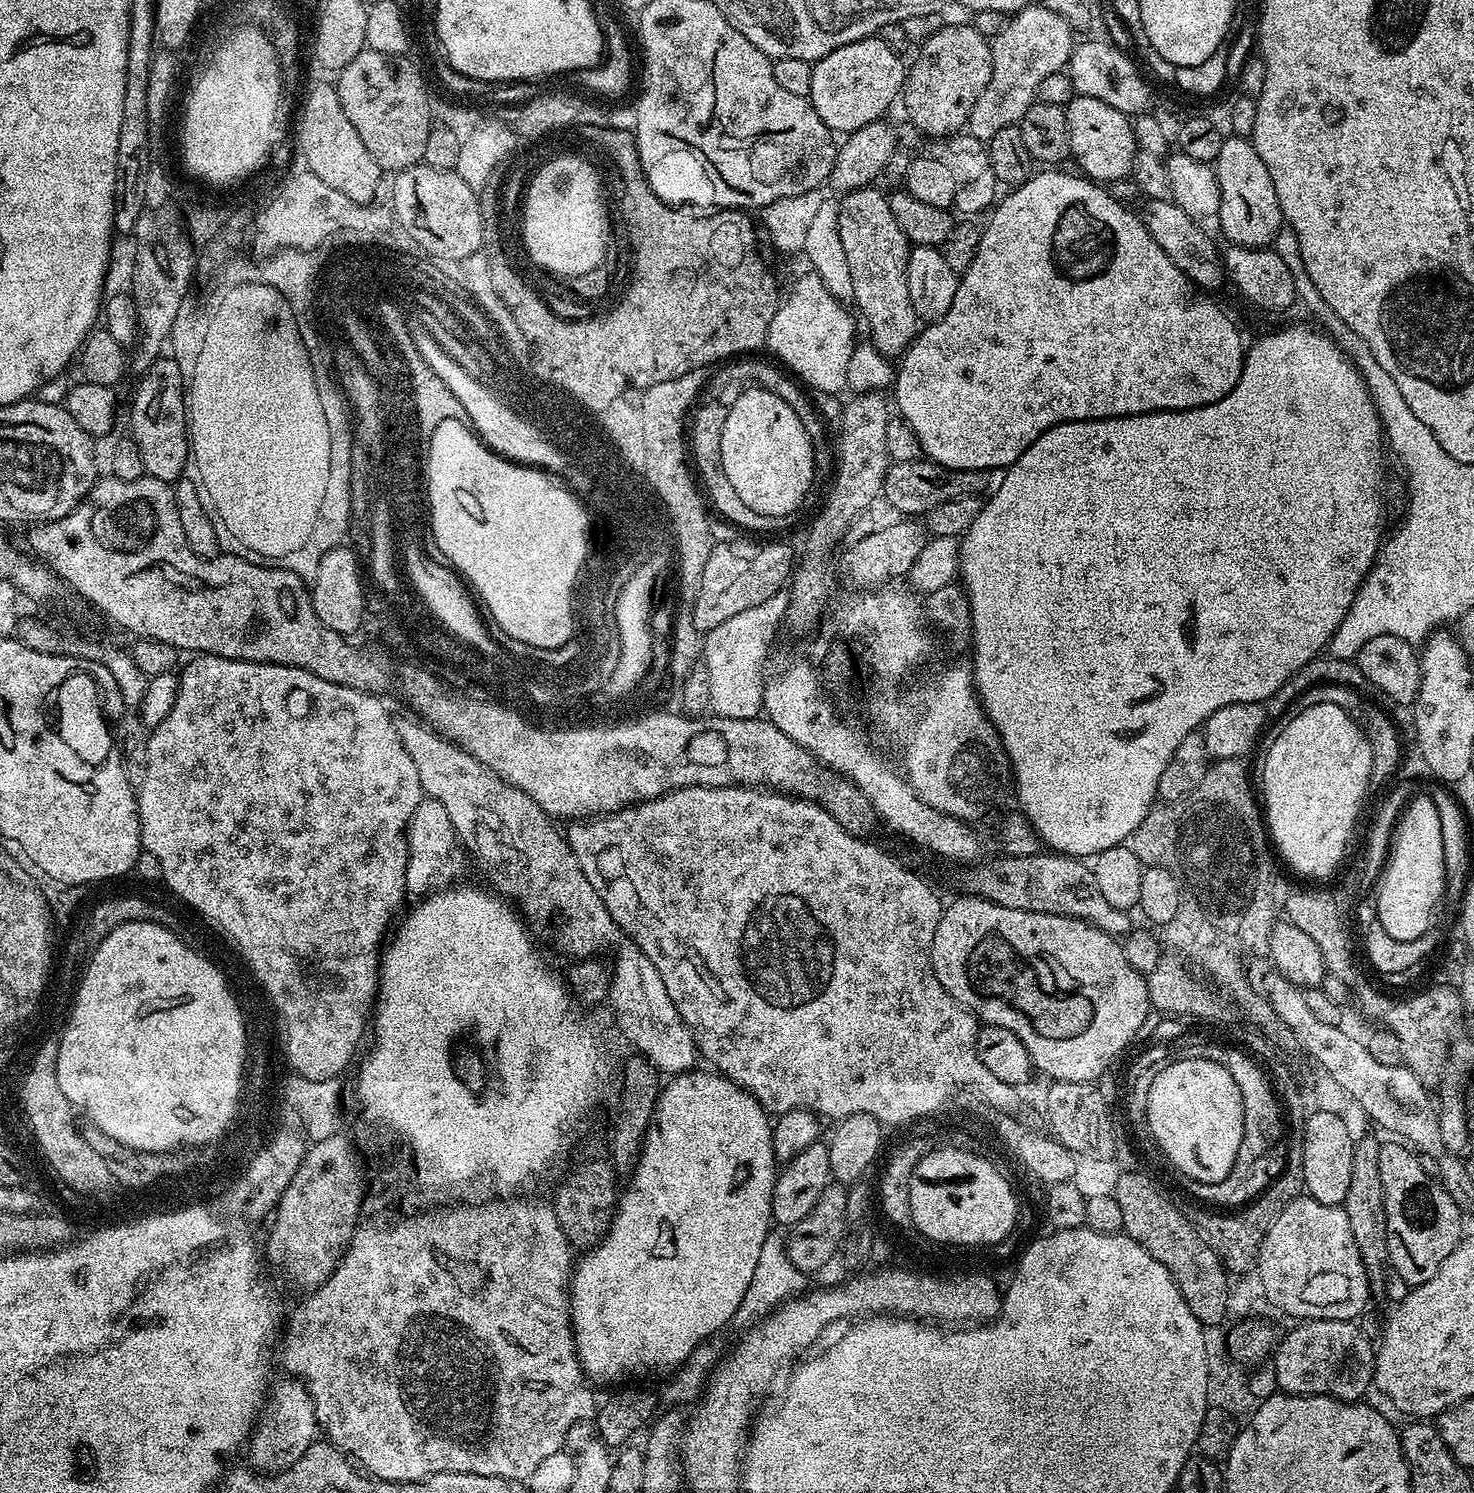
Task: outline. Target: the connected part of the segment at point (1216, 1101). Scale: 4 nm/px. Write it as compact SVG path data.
M1208 1060L1174 1062L1166 1065L1150 1086L1147 1121L1155 1147L1164 1151L1165 1158L1182 1175L1189 1176L1187 1179L1197 1184L1217 1184L1230 1174L1234 1158L1238 1158L1238 1146L1242 1146L1242 1094L1238 1094L1238 1085L1223 1064Z

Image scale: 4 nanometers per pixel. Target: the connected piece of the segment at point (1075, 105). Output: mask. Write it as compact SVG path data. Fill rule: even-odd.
M1075 95L1064 108L1066 126L1070 134L1070 156L1081 173L1090 180L1109 182L1108 180L1128 180L1136 161L1137 147L1132 129L1133 121L1129 113L1114 110L1098 98L1086 98Z

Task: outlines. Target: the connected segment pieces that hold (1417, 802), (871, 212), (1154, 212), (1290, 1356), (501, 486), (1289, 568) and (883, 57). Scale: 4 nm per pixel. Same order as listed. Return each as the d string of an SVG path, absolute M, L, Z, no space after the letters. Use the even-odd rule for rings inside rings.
M1413 795L1404 805L1403 811L1392 831L1388 857L1374 888L1374 901L1377 906L1377 921L1386 934L1399 940L1413 940L1433 927L1432 911L1442 900L1444 891L1444 859L1442 858L1442 825L1438 819L1438 806L1434 806L1431 795Z
M876 186L859 188L847 193L839 201L838 238L842 238L842 250L846 250L846 262L850 262L850 278L854 281L852 300L860 307L864 320L868 323L870 343L881 354L889 358L899 358L912 345L918 331L918 317L910 302L910 290L906 290L906 266L910 245L898 218L888 205L888 196L880 193Z
M1170 198L1167 200L1149 200L1143 201L1144 209L1139 209L1138 215L1140 221L1150 230L1150 238L1166 250L1170 262L1182 270L1189 280L1201 290L1213 290L1226 284L1226 273L1224 271L1224 262L1222 259L1221 249L1216 249L1216 244L1203 232L1201 225L1182 206L1178 206Z
M1310 1320L1297 1323L1279 1337L1271 1368L1276 1371L1276 1387L1289 1396L1332 1396L1356 1402L1371 1384L1374 1344L1351 1320Z
M461 420L442 422L434 430L426 453L430 536L436 539L445 557L440 556L467 581L479 603L488 607L504 636L519 637L519 641L535 646L557 648L560 640L568 636L568 588L572 588L572 576L576 576L580 556L584 556L584 536L589 531L582 524L585 509L576 508L577 497L568 490L560 492L559 486L552 484L551 475L536 474L540 476L527 480L520 476L519 470L513 461L498 458L478 435L462 426Z
M1292 324L1292 325L1290 325L1290 326L1289 326L1289 328L1280 328L1280 329L1278 329L1278 330L1277 330L1277 332L1268 332L1268 333L1266 333L1266 334L1265 334L1265 336L1260 336L1260 337L1258 337L1258 338L1257 338L1257 340L1256 340L1256 345L1254 345L1254 346L1253 346L1253 348L1252 348L1252 345L1251 345L1251 347L1249 347L1249 348L1248 348L1248 349L1247 349L1247 352L1246 352L1246 355L1245 355L1245 357L1244 357L1244 369L1243 369L1243 370L1242 370L1242 374L1241 374L1241 375L1240 375L1240 377L1239 377L1239 378L1238 378L1238 382L1237 382L1237 383L1236 383L1236 385L1235 385L1235 386L1234 386L1234 390L1230 390L1230 394L1226 394L1226 398L1222 398L1222 399L1221 399L1221 400L1219 400L1219 401L1218 401L1218 402L1210 402L1210 403L1209 403L1209 404L1207 404L1207 405L1206 405L1206 406L1202 406L1202 407L1201 407L1201 408L1185 408L1185 409L1184 409L1184 411L1183 411L1183 412L1143 412L1143 413L1142 413L1142 414L1138 414L1138 415L1137 415L1137 416L1115 416L1115 417L1114 417L1114 418L1110 418L1110 419L1109 419L1109 420L1075 420L1075 421L1074 421L1074 422L1066 422L1066 423L1065 423L1065 424L1056 424L1056 425L1055 425L1055 426L1053 426L1053 428L1051 428L1051 429L1050 429L1050 430L1046 430L1046 431L1045 431L1045 432L1044 432L1044 433L1042 433L1042 435L1041 435L1041 436L1039 436L1039 438L1037 438L1037 439L1036 439L1036 440L1035 440L1035 441L1034 441L1034 443L1033 443L1033 444L1032 444L1032 445L1030 445L1030 446L1029 446L1029 447L1028 447L1028 448L1027 448L1027 449L1026 449L1026 451L1025 451L1025 452L1024 452L1024 453L1023 453L1023 454L1021 454L1021 455L1020 455L1020 456L1019 456L1019 457L1018 457L1018 459L1016 459L1016 460L1015 460L1015 461L1014 461L1014 463L1013 463L1013 464L1009 464L1009 465L1008 465L1008 467L1007 467L1007 469L1006 469L1006 471L1005 471L1005 472L1004 472L1004 473L1003 473L1003 475L1001 475L1001 476L1004 476L1004 475L1005 475L1005 476L1004 476L1004 477L1002 477L1002 478L1001 478L1001 480L1000 480L1000 485L998 485L998 486L997 486L997 488L996 488L996 493L994 493L994 492L995 492L995 488L994 488L994 491L993 491L993 492L992 492L992 493L991 493L991 495L989 495L989 496L988 496L988 497L987 497L987 499L988 499L988 498L989 498L989 500L987 500L987 499L985 499L985 500L984 500L984 501L983 501L983 504L982 504L982 507L981 507L981 509L980 509L980 513L979 513L979 514L978 514L978 518L974 518L974 522L973 522L973 523L972 523L972 524L971 524L971 526L969 526L969 527L968 527L968 531L967 531L967 532L965 532L965 533L964 533L964 535L963 535L963 537L962 537L962 539L961 539L961 540L960 540L960 541L959 541L959 547L960 547L960 557L959 557L959 575L960 575L960 576L961 576L961 577L962 577L962 578L963 578L963 576L964 576L964 580L963 580L963 579L962 579L962 587L963 587L963 589L964 589L964 591L965 591L965 592L967 592L967 593L968 593L968 607L969 607L969 608L971 608L971 609L972 609L972 634L971 634L971 637L970 637L970 649L971 649L971 648L972 648L972 652L973 652L973 656L972 656L972 660L971 660L971 659L970 659L970 667L971 667L971 669L972 669L972 678L973 678L973 681L974 681L974 683L975 683L975 685L976 685L976 695L977 695L977 696L979 696L979 698L980 698L980 702L981 702L981 704L983 704L983 706L984 706L984 712L985 712L985 714L987 714L987 715L988 715L988 720L989 720L989 722L991 722L991 723L992 723L992 725L993 725L993 726L995 726L995 727L996 727L996 732L997 732L997 733L998 733L998 735L1000 735L1000 740L1001 740L1001 742L1003 742L1003 744L1004 744L1004 749L1005 749L1005 750L1006 750L1006 754L1007 754L1007 755L1008 755L1008 760L1009 760L1009 762L1011 762L1011 763L1012 763L1012 774L1013 774L1013 777L1014 777L1014 793L1015 793L1015 795L1016 795L1016 799L1018 799L1018 801L1019 801L1019 809L1020 809L1020 811L1022 811L1022 812L1023 812L1023 814L1024 814L1024 816L1025 816L1025 818L1027 818L1027 819L1028 819L1028 820L1029 820L1029 822L1030 822L1030 823L1031 823L1031 824L1032 824L1032 828L1033 828L1033 830L1034 830L1034 831L1035 831L1035 832L1036 832L1036 834L1037 834L1037 836L1039 836L1039 839L1040 839L1040 840L1041 840L1041 841L1043 841L1043 843L1044 843L1044 844L1045 844L1045 845L1046 845L1046 843L1048 843L1048 844L1049 844L1049 846L1050 846L1050 847L1052 847L1052 848L1049 848L1049 849L1051 849L1051 851L1052 851L1052 852L1053 852L1053 853L1056 853L1056 854L1063 854L1063 855L1066 855L1066 856L1075 856L1075 857L1077 857L1077 858L1095 858L1095 856L1097 856L1097 854L1099 854L1099 852L1101 852L1101 851L1102 851L1102 850L1110 850L1110 849L1111 849L1111 848L1113 848L1113 847L1114 847L1114 846L1118 846L1118 845L1119 845L1119 844L1123 844L1123 843L1125 843L1125 841L1127 841L1127 840L1128 840L1128 839L1129 839L1129 837L1131 837L1131 835L1132 835L1132 832L1133 832L1133 831L1134 831L1134 830L1138 830L1138 826L1139 826L1139 825L1140 825L1140 823L1141 823L1141 822L1142 822L1142 818L1146 818L1146 814L1147 814L1147 813L1148 813L1148 812L1149 812L1149 810L1151 810L1151 809L1152 809L1152 807L1153 807L1153 806L1154 806L1154 805L1155 805L1155 804L1156 804L1156 803L1157 803L1157 800L1158 800L1158 797L1157 797L1157 795L1156 795L1156 791L1157 791L1157 790L1158 790L1158 782L1159 782L1159 781L1160 781L1160 779L1161 779L1161 778L1162 778L1162 770L1166 770L1166 766L1167 766L1167 765L1168 765L1168 763L1169 763L1169 762L1170 762L1170 758L1174 758L1174 750L1175 750L1175 749L1176 749L1176 747L1178 747L1178 745L1180 745L1180 743L1182 743L1182 738L1186 738L1186 734L1190 734L1190 733L1191 733L1191 732L1195 732L1195 731L1197 731L1197 729L1199 729L1199 728L1200 728L1200 727L1201 727L1201 725L1203 725L1203 723L1204 723L1204 721L1205 721L1205 720L1209 720L1209 718L1210 718L1210 717L1211 717L1211 716L1213 716L1213 715L1214 715L1214 714L1215 714L1215 713L1216 713L1216 712L1217 712L1217 711L1218 711L1218 710L1222 710L1222 706L1230 706L1230 705L1231 705L1231 704L1264 704L1264 703L1265 703L1265 702L1267 702L1267 701L1268 701L1268 700L1269 700L1269 698L1270 698L1270 697L1271 697L1271 696L1272 696L1272 695L1274 695L1274 693L1276 693L1276 691L1277 691L1277 690L1278 690L1278 689L1280 689L1280 687L1282 687L1282 686L1283 686L1283 685L1284 685L1284 683L1285 683L1285 682L1287 682L1287 680L1289 680L1289 679L1290 679L1290 678L1291 678L1291 677L1292 677L1292 675L1293 675L1293 674L1294 674L1294 673L1296 673L1296 672L1297 672L1297 671L1298 671L1298 670L1302 670L1302 666L1306 666L1306 665L1307 665L1307 664L1309 664L1309 663L1310 663L1310 662L1311 662L1311 660L1315 660L1315 659L1316 659L1316 657L1317 657L1317 656L1319 656L1319 655L1321 655L1321 653L1323 653L1323 652L1324 652L1324 651L1325 651L1325 649L1327 649L1327 647L1328 647L1328 641L1329 641L1329 640L1331 640L1331 638L1332 638L1332 635L1333 635L1333 634L1334 634L1334 633L1335 633L1335 632L1336 632L1336 628L1337 628L1337 627L1338 627L1338 625L1339 625L1339 624L1340 624L1340 623L1341 623L1341 622L1342 622L1342 618L1346 618L1346 614L1347 614L1347 613L1348 613L1348 611L1349 611L1349 610L1350 610L1350 606L1351 606L1351 605L1352 605L1352 603L1353 603L1353 602L1354 602L1354 598L1355 598L1355 597L1356 597L1356 595L1357 595L1357 594L1358 594L1358 592L1359 592L1359 590L1360 590L1360 587L1361 587L1361 586L1362 586L1362 584L1363 584L1363 582L1364 582L1364 580L1365 580L1365 578L1366 578L1366 577L1367 577L1367 576L1368 576L1368 571L1370 571L1370 570L1371 570L1371 568L1372 568L1372 566L1373 566L1373 564L1375 564L1375 563L1376 563L1376 561L1377 561L1377 559L1378 559L1378 553L1379 553L1379 552L1380 552L1380 551L1381 551L1381 548L1382 548L1382 536L1381 536L1381 540L1380 540L1380 531L1382 531L1382 530L1383 530L1383 528L1384 528L1384 452L1385 452L1385 453L1386 453L1386 433L1385 433L1385 430L1384 430L1384 425L1383 425L1383 424L1382 424L1382 423L1381 423L1381 421L1380 421L1380 414L1379 414L1379 412L1378 412L1378 411L1377 411L1377 409L1376 409L1376 402L1375 402L1375 400L1373 400L1373 398L1372 398L1372 395L1371 395L1371 393L1369 393L1369 392L1368 392L1368 384L1367 384L1367 383L1366 383L1366 381L1364 381L1364 378L1363 378L1363 376L1362 376L1362 374L1361 374L1361 373L1360 373L1360 370L1359 370L1359 368L1357 368L1357 367L1356 367L1356 365L1355 365L1355 364L1353 364L1353 363L1352 363L1352 359L1351 359L1351 358L1349 358L1349 356L1348 356L1348 353L1347 353L1347 352L1345 352L1345 351L1344 351L1344 349L1343 349L1343 348L1341 348L1341 347L1340 347L1340 345L1339 345L1339 344L1337 344L1337 343L1336 343L1336 341L1335 341L1335 340L1333 340L1333 339L1332 339L1332 337L1331 337L1331 336L1329 336L1329 335L1328 335L1328 333L1327 333L1327 332L1325 332L1325 331L1323 331L1323 330L1321 330L1321 329L1320 329L1320 328L1319 328L1319 327L1316 327L1316 328L1311 328L1311 326L1310 326L1310 325L1308 325L1308 324Z
M879 35L867 36L846 46L838 46L838 50L830 50L830 54L813 63L808 99L815 106L818 118L822 118L822 122L826 122L826 126L834 134L857 132L862 130L862 126L881 119L885 115L884 111L895 100L897 103L898 97L904 91L906 64L900 61L899 54L886 41L880 39Z

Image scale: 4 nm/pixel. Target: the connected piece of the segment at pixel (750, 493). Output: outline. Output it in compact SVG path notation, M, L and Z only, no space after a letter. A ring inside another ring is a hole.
M761 388L746 390L746 394L742 394L742 398L738 398L738 402L728 405L726 426L722 426L722 470L726 470L726 478L730 478L730 486L734 486L734 494L738 494L738 498L742 498L742 502L746 502L746 506L750 506L750 510L754 510L763 516L774 516L777 518L790 515L807 498L808 491L811 490L815 477L815 459L812 457L812 443L802 426L802 422L798 422L798 414L794 414L794 410L790 410L790 406L786 406L786 402L782 402L782 398L778 398L778 394L770 394Z

